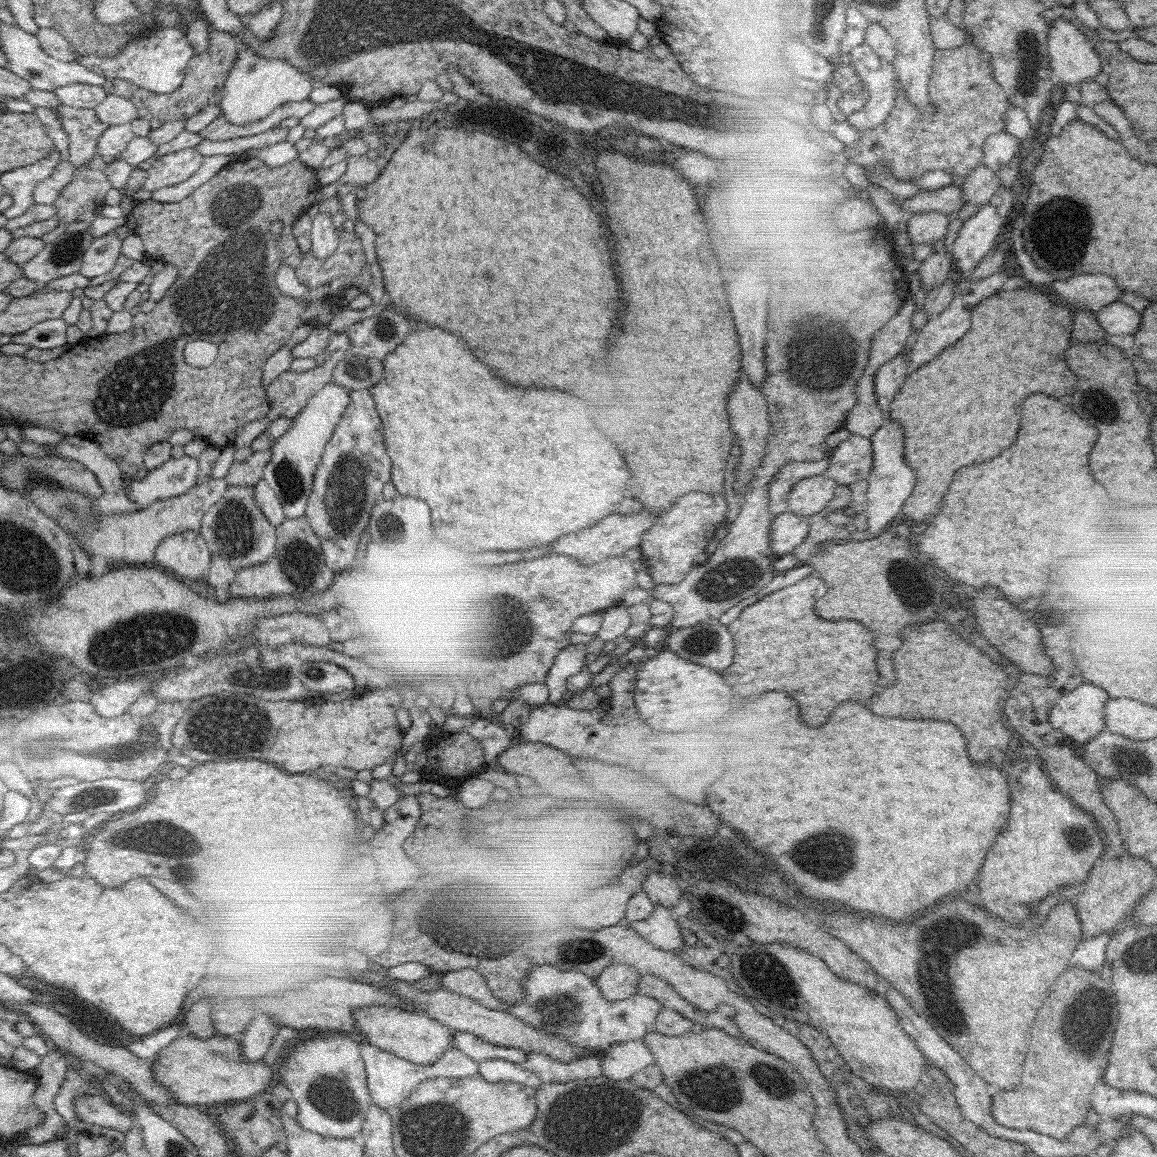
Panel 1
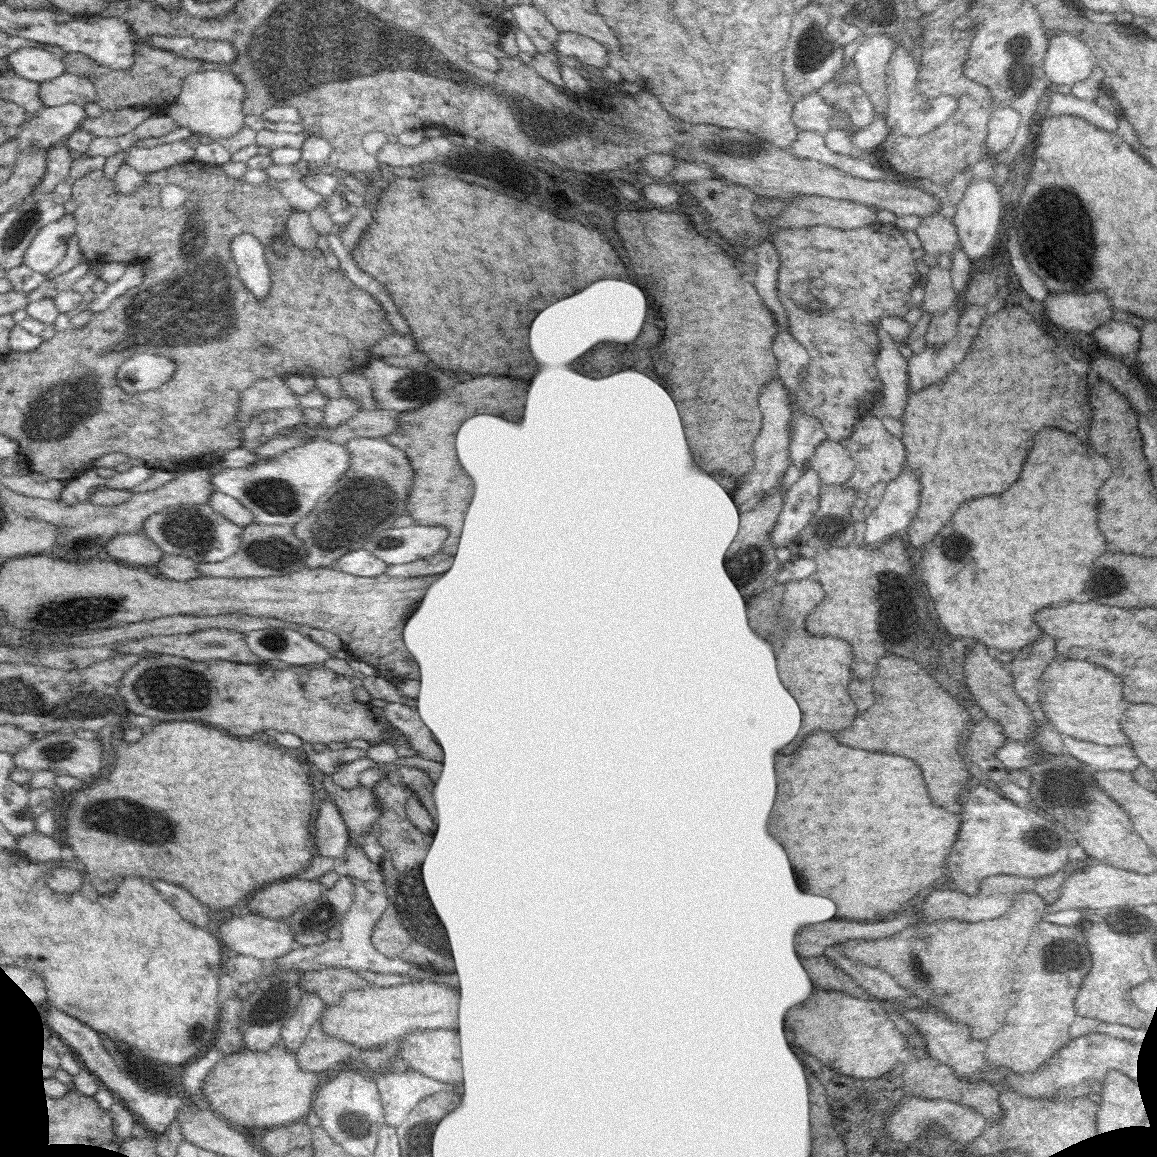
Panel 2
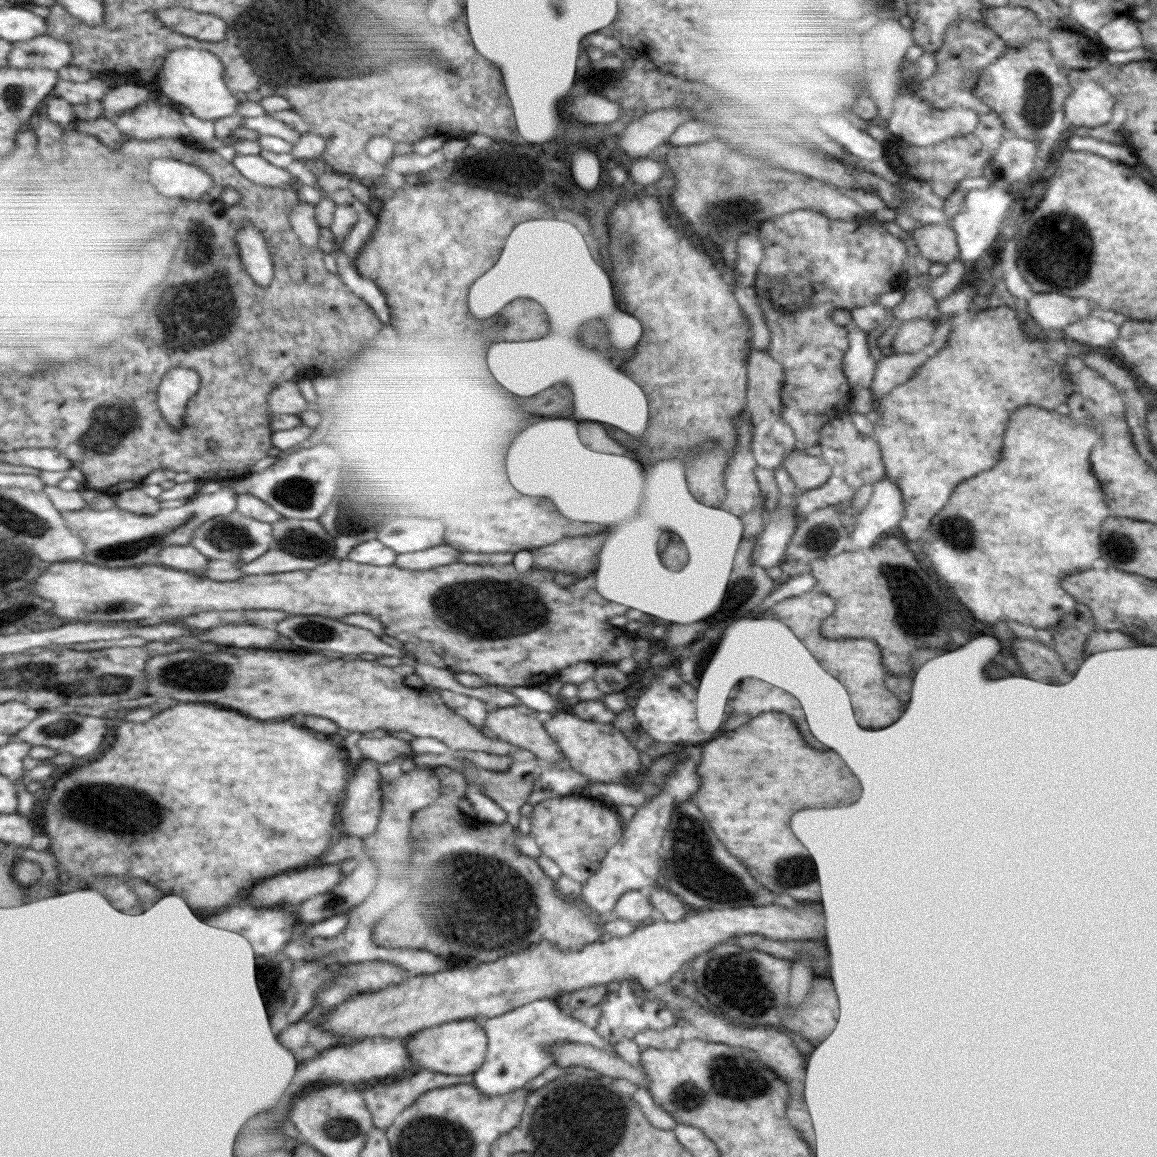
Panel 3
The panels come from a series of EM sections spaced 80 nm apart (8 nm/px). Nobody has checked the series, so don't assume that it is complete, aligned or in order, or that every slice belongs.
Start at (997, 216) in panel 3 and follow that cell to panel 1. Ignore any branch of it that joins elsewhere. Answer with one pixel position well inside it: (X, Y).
(978, 237)

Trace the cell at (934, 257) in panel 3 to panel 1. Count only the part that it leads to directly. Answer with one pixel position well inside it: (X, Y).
(929, 227)

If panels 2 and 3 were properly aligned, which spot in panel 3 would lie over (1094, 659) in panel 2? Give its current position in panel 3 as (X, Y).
(1132, 627)

